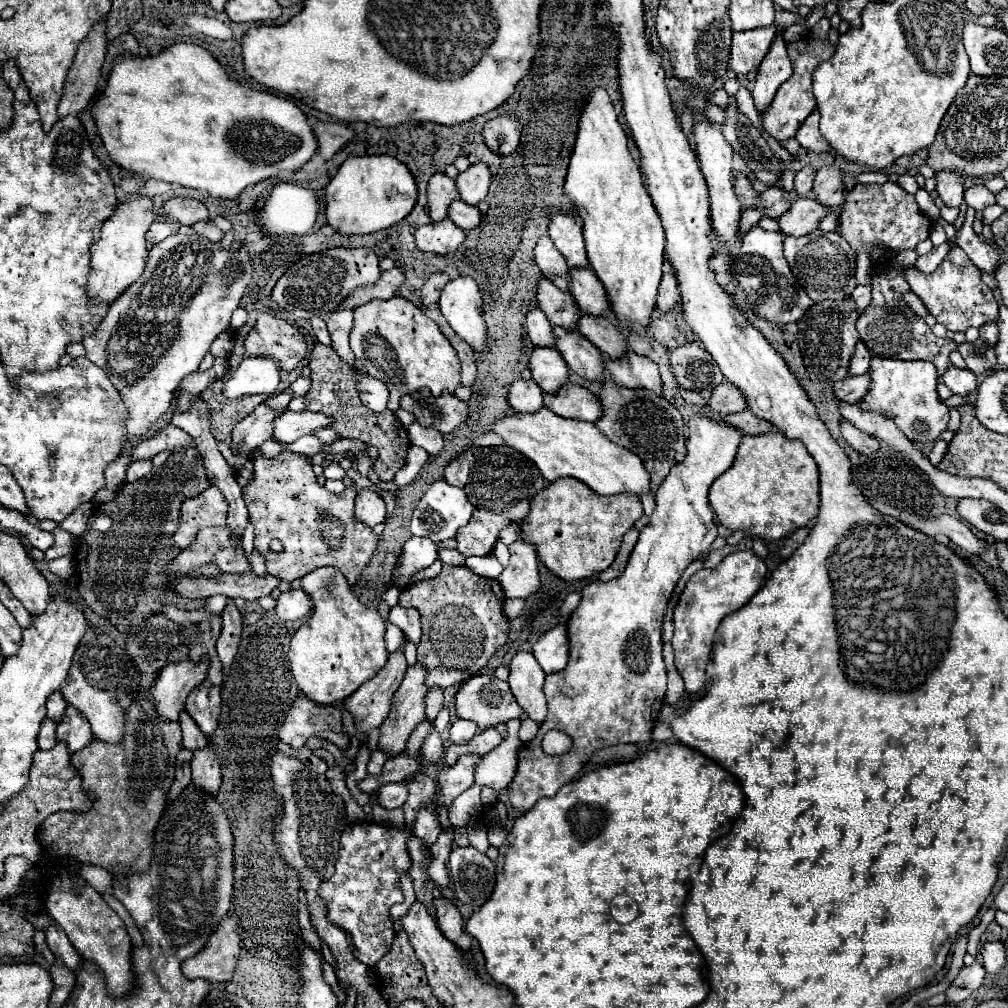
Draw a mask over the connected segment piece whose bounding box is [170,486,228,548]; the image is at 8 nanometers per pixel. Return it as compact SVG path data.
M206 488L196 498L184 500L180 510L180 524L176 534L172 534L172 544L178 548L186 548L196 532L204 526L220 526L226 524L228 516L228 502L220 494L218 488Z

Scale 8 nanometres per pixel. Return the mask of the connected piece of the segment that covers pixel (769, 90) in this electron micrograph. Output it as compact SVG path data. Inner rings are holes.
M780 34L780 36L774 38L768 54L764 56L762 64L758 66L756 84L754 84L754 90L752 90L752 98L754 98L758 112L766 110L772 104L776 90L790 76L792 76L792 64L790 64L788 52L786 52L786 42Z

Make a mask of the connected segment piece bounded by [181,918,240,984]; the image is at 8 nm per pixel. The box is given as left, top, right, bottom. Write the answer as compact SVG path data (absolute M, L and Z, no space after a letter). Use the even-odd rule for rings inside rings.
M224 918L218 930L208 938L206 946L192 958L186 958L181 969L188 978L202 978L212 984L232 980L236 958L240 954L240 936L236 932L236 920Z

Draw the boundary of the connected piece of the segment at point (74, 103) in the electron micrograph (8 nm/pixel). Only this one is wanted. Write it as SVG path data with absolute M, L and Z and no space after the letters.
M102 20L98 28L90 32L86 42L80 44L74 66L70 68L70 74L68 74L64 96L58 104L58 116L80 114L82 108L92 98L92 92L98 90L96 84L100 80L100 68L102 68L106 44L108 44L108 40L104 40L104 30L106 30L106 24Z

